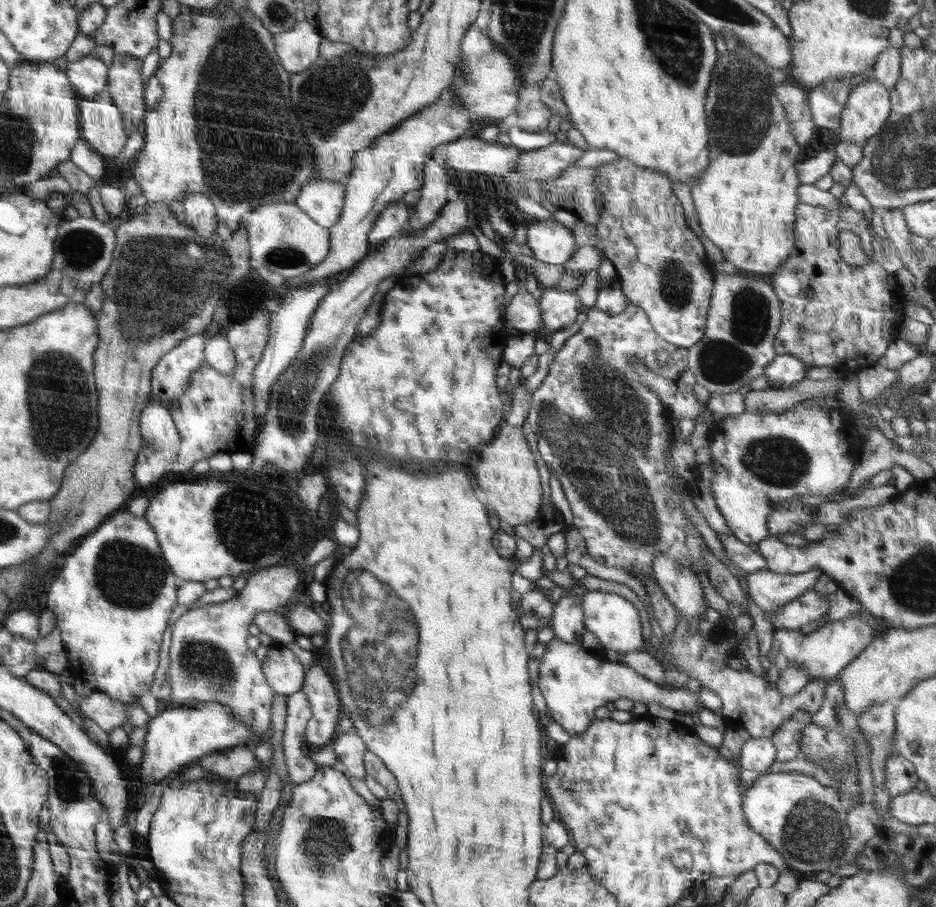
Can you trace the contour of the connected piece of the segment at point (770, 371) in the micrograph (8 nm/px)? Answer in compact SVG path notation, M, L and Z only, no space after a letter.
M776 355L765 368L765 376L770 389L787 389L806 378L808 366L803 360L792 355Z

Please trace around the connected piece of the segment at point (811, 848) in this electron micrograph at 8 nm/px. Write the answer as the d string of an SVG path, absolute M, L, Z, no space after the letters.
M791 771L780 773L761 773L756 782L743 790L742 810L750 828L767 840L786 861L790 869L802 874L805 872L836 872L845 859L851 832L847 825L848 808L844 807L837 792L824 786L812 776Z

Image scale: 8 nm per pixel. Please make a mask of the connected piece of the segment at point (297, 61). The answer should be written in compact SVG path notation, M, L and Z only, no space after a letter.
M297 22L284 32L273 34L273 43L281 65L288 72L306 70L318 57L323 38L316 24Z

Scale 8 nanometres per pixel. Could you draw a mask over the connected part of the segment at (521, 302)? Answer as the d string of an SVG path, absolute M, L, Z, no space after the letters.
M521 289L506 307L506 323L514 326L515 329L526 332L539 330L543 326L539 300L543 295L542 290L536 289L530 293Z

